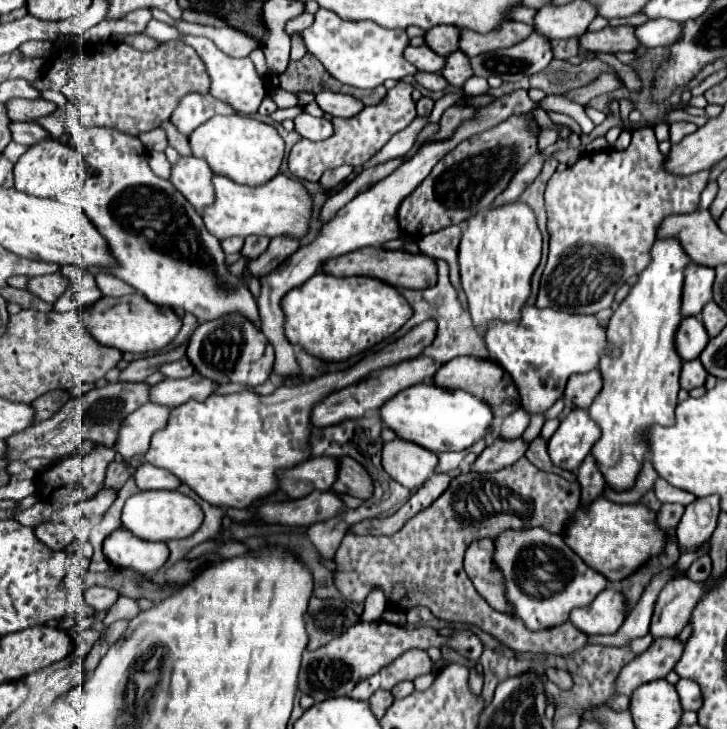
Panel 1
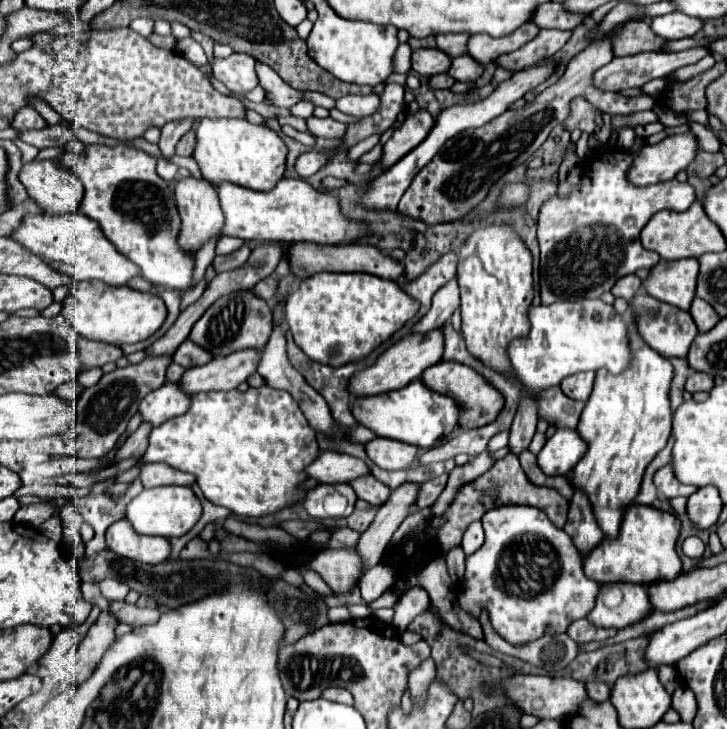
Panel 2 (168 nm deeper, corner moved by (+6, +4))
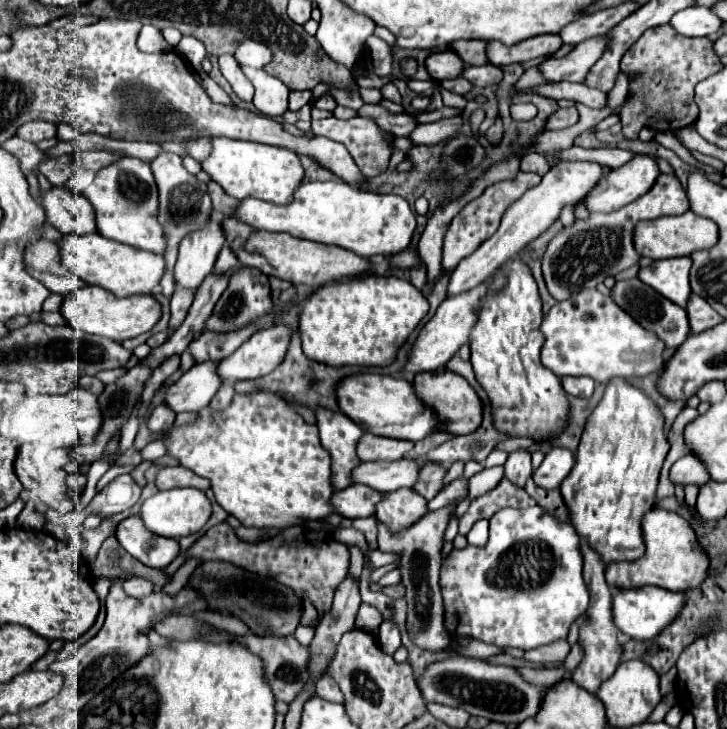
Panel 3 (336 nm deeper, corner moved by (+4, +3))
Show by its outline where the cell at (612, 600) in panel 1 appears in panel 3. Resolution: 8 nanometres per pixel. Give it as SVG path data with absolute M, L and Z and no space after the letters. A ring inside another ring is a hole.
M652 509L642 519L642 531L646 543L644 557L640 557L638 561L610 563L606 567L608 585L618 587L612 607L614 623L622 633L626 633L630 639L636 641L648 641L658 637L662 629L666 629L668 625L672 625L672 621L680 617L684 609L684 597L682 593L672 593L672 591L688 591L698 587L708 577L708 565L710 565L708 555L704 553L704 549L700 549L694 529L678 513Z

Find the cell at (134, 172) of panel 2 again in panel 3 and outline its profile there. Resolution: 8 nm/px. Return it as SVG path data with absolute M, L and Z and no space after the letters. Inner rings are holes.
M120 157L96 173L84 195L96 211L96 225L102 237L152 253L164 253L164 233L156 221L156 183L148 163L134 157Z

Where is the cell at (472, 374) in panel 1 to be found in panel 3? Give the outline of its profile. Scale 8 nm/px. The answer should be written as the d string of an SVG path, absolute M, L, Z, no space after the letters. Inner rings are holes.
M436 369L436 371L424 371L416 373L414 377L414 391L416 395L436 411L440 421L440 431L448 431L452 435L468 435L474 433L476 427L480 427L482 421L482 403L476 391L464 381L464 377L448 371L448 369Z

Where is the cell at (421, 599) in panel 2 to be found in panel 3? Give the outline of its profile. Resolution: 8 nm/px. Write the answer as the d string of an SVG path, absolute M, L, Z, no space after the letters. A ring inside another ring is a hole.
M392 619L390 621L384 621L380 625L378 643L380 643L382 653L386 653L386 655L394 655L396 649L400 647L400 633L398 633L398 629L396 629L396 625L394 625Z

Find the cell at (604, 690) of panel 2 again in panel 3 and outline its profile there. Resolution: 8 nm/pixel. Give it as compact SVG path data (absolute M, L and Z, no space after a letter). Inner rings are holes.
M582 539L582 555L584 555L584 581L590 593L590 605L584 613L584 623L580 625L578 631L578 643L584 649L584 657L580 661L580 665L574 669L572 673L572 681L576 685L580 685L582 689L586 689L588 693L596 693L600 683L606 681L608 677L612 677L612 673L616 671L618 663L620 663L620 655L622 655L622 635L614 625L614 617L612 617L612 589L608 587L606 579L604 579L604 563L600 561L598 553L594 553L588 543Z

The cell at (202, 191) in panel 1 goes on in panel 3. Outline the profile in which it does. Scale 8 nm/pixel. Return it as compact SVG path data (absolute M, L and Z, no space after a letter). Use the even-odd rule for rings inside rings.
M216 217L208 223L208 227L184 237L174 267L176 285L196 291L202 285L202 281L212 273L222 245L224 245L222 219Z

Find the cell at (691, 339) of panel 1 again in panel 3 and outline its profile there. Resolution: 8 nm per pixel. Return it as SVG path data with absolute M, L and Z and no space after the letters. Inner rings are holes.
M638 277L634 279L624 279L624 281L616 281L612 287L612 299L616 301L616 305L620 309L624 309L632 319L636 319L644 329L654 331L668 349L678 349L684 339L690 335L690 325L688 325L688 315L682 307L678 307L676 303L668 301L666 297L662 297L658 291L654 291L652 287L644 285Z

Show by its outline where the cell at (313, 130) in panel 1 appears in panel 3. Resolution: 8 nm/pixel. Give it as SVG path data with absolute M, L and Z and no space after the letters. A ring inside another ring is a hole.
M330 117L330 119L322 119L322 121L312 121L312 133L342 143L348 149L348 153L352 155L352 159L356 161L362 175L366 175L366 177L376 177L376 175L380 175L388 169L388 161L390 161L390 155L392 155L390 143L392 143L394 137L390 133L382 131L374 123L374 119L354 117L354 119L348 119L348 121L340 121L336 117Z

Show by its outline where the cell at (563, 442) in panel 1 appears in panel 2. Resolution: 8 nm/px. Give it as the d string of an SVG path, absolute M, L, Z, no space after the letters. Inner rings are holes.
M558 428L552 438L546 440L544 448L538 454L538 466L554 476L554 474L570 474L576 462L586 454L588 442L572 428Z

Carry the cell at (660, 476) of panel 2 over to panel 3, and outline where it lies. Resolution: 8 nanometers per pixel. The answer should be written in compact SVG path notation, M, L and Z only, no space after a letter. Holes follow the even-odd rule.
M692 453L682 457L682 459L678 459L672 465L670 477L672 477L672 483L682 483L682 485L690 485L690 483L704 485L706 481L710 481L708 467Z

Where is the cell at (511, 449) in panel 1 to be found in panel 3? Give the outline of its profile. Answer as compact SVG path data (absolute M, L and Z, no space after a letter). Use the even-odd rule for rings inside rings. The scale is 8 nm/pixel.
M444 507L438 511L428 513L418 523L408 527L404 533L388 535L386 527L378 523L378 549L388 553L398 553L398 569L402 573L402 585L406 589L406 603L408 603L408 617L406 617L406 631L410 641L426 651L442 651L448 647L450 637L444 629L444 605L438 585L438 571L442 565L442 545L444 545L444 531L450 519L452 507Z

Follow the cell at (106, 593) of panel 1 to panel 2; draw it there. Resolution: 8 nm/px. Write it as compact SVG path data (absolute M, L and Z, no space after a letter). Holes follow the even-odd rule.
M102 580L102 582L98 582L98 588L106 600L124 600L124 596L130 590L120 580Z

